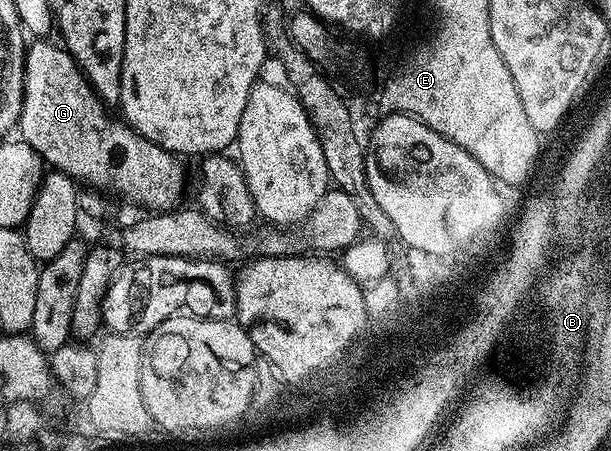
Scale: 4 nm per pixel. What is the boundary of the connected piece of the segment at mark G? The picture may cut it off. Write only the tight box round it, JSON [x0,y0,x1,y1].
[16,38,185,210]

